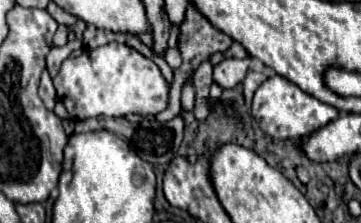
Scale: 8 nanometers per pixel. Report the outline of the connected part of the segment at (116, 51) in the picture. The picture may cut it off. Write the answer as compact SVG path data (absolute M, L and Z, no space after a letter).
M110 41L108 45L98 49L84 49L80 57L68 57L62 63L58 75L54 77L54 87L58 91L58 99L66 105L74 121L84 121L88 117L100 117L100 115L108 115L108 117L124 117L128 113L158 115L168 107L168 91L170 91L168 81L162 77L162 71L154 61L146 59L130 45L116 41Z

